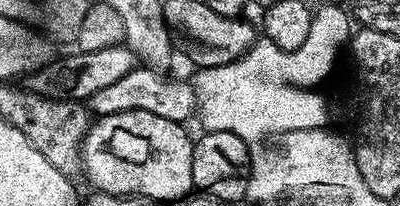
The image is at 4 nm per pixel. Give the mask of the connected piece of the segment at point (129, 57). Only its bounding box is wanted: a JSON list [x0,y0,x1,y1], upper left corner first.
[23,44,138,102]

